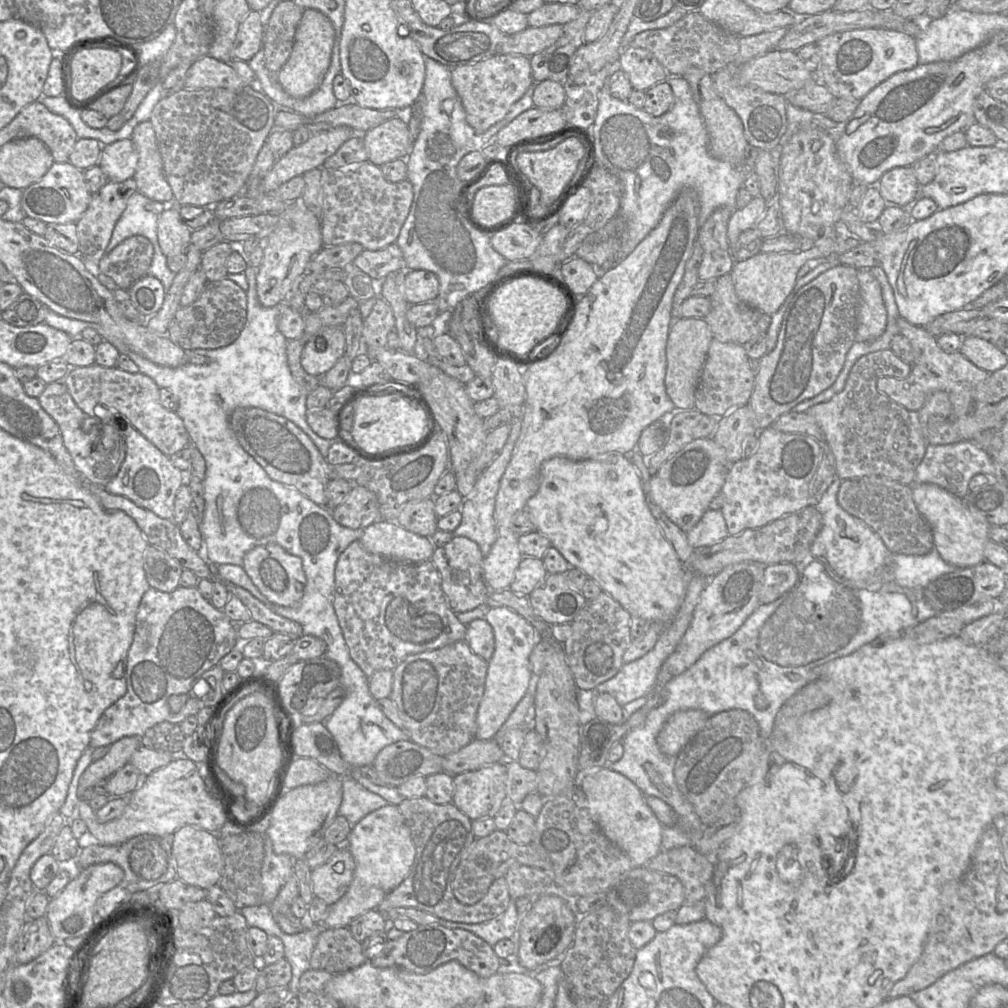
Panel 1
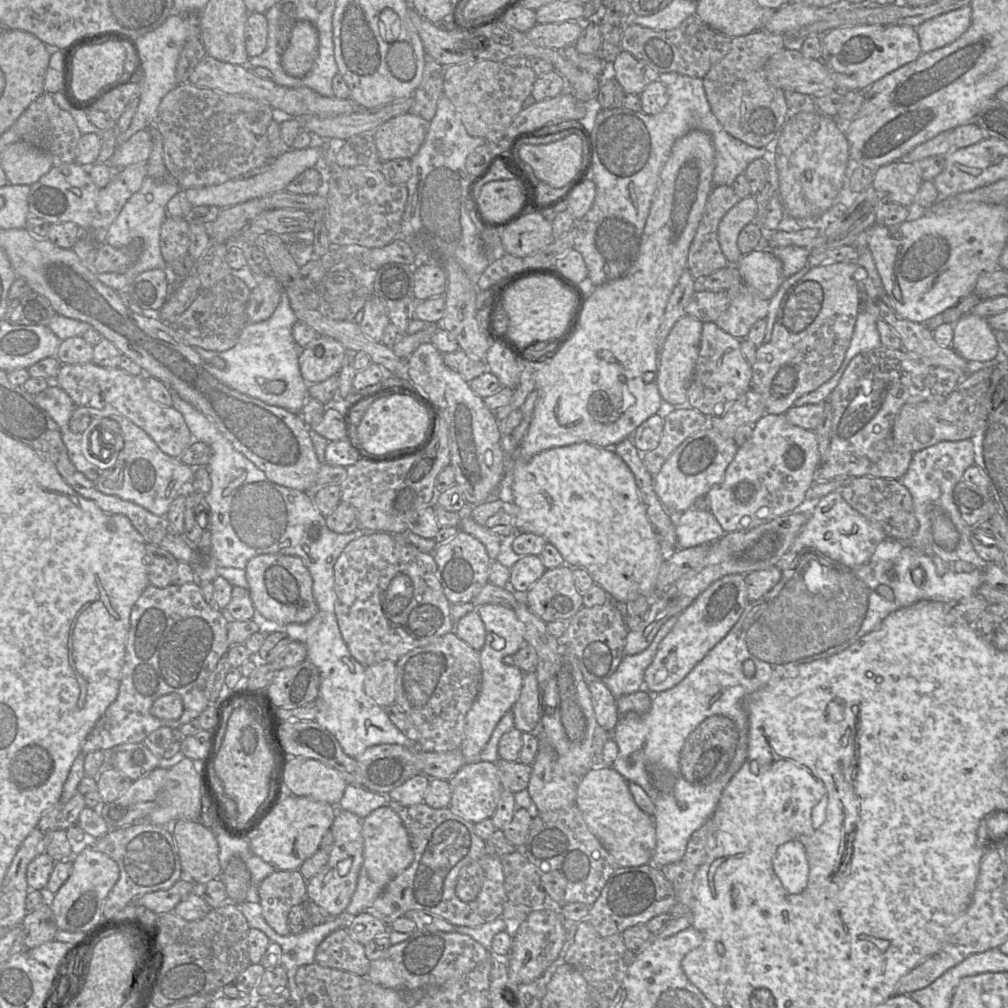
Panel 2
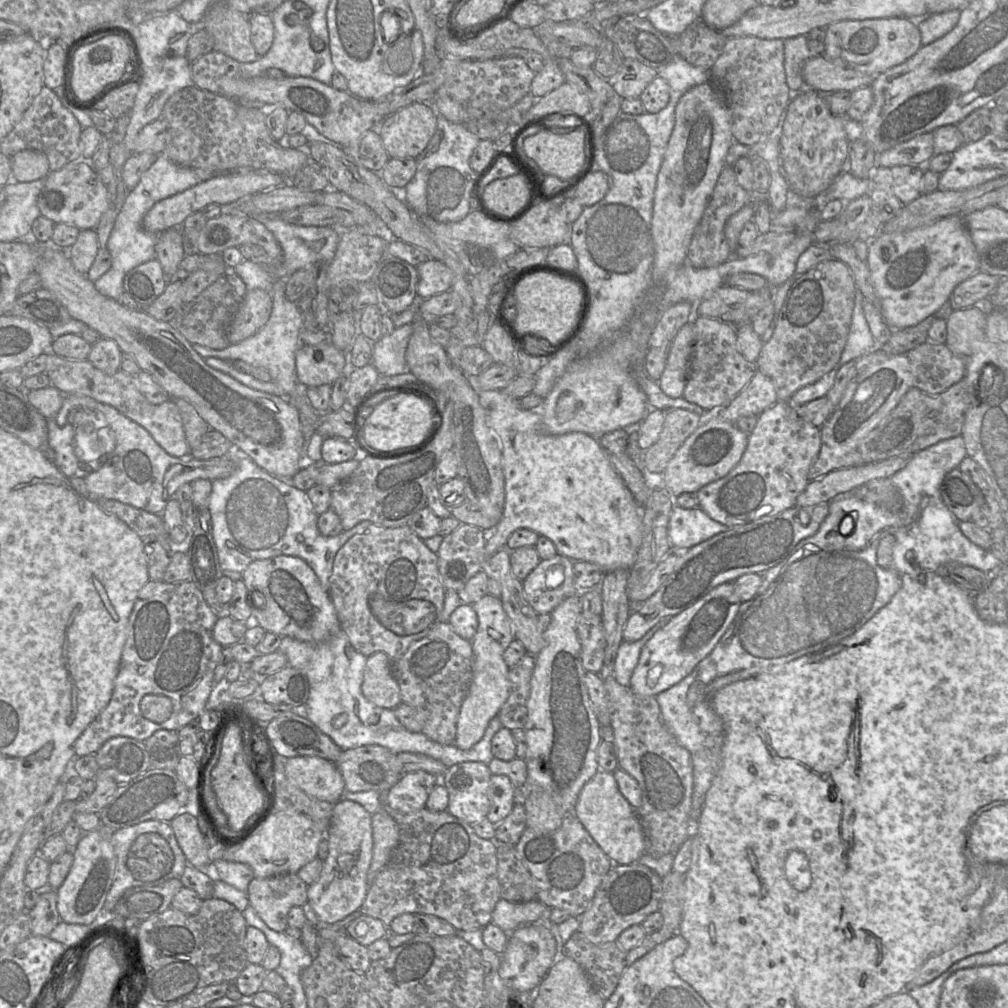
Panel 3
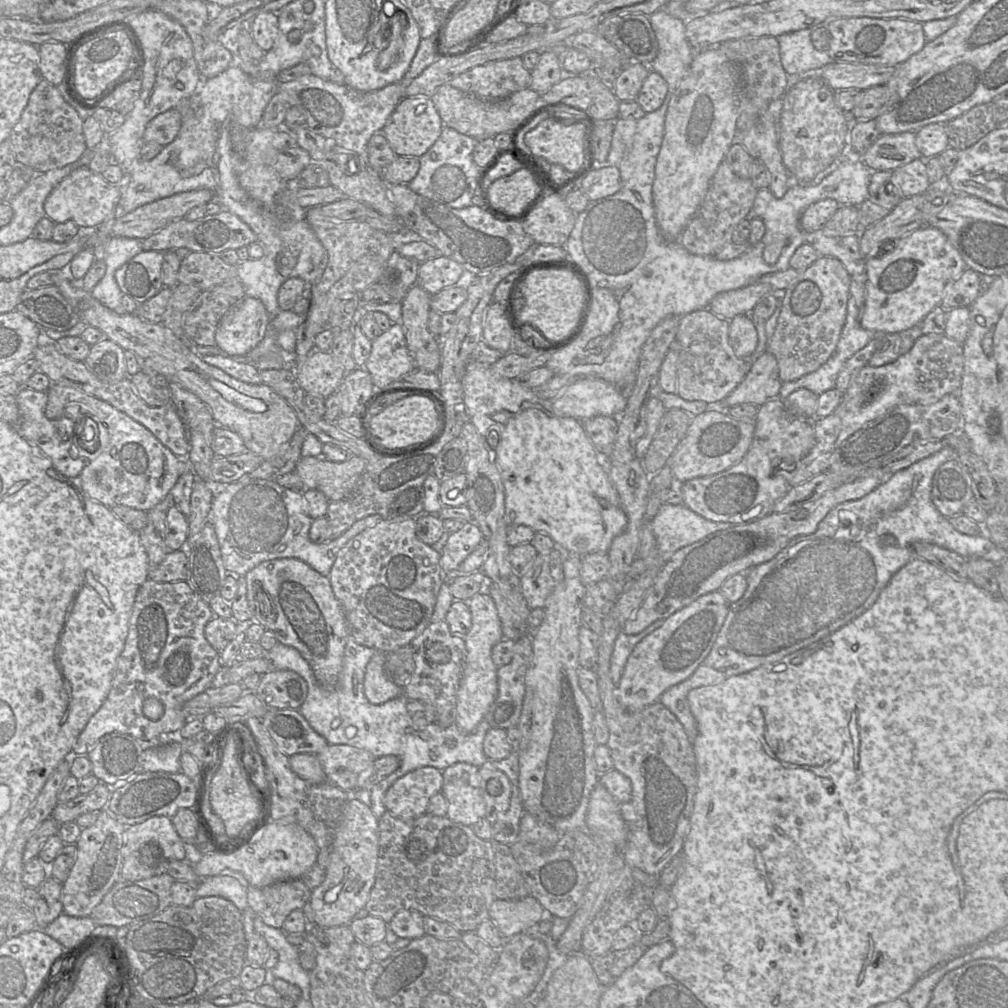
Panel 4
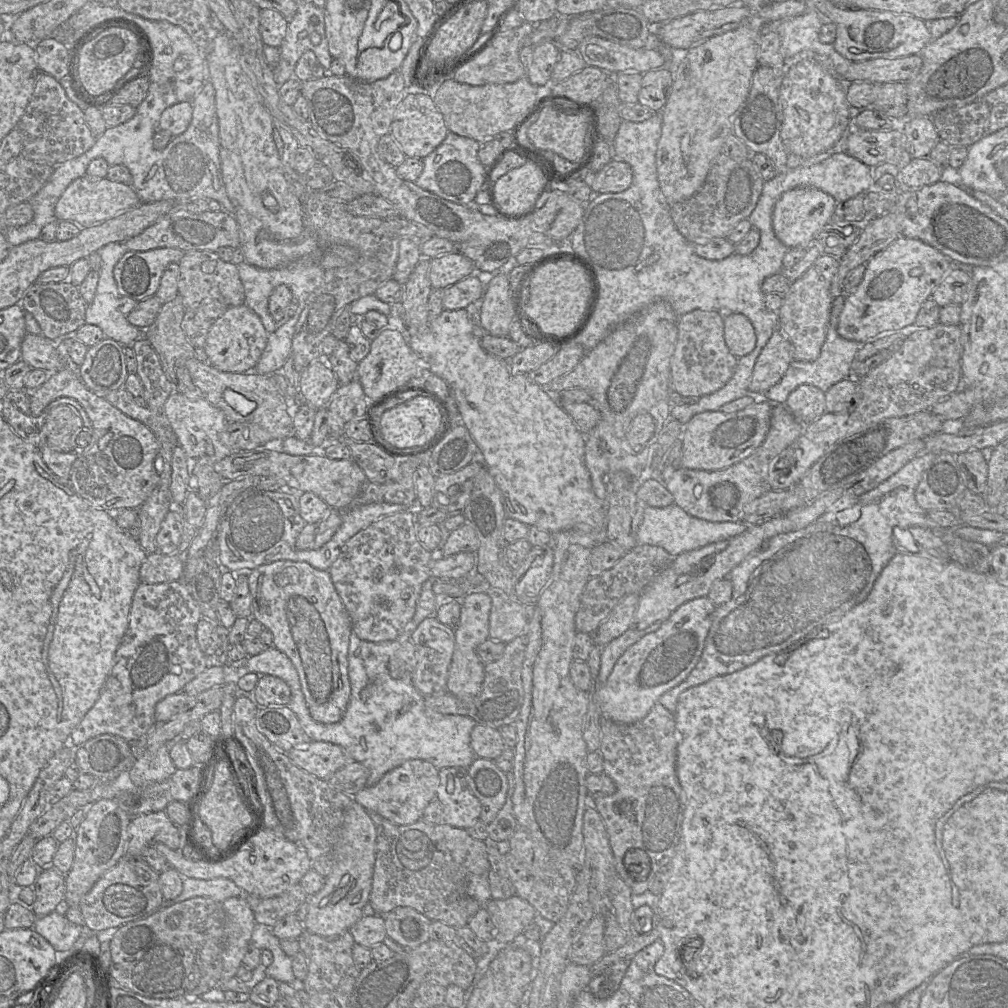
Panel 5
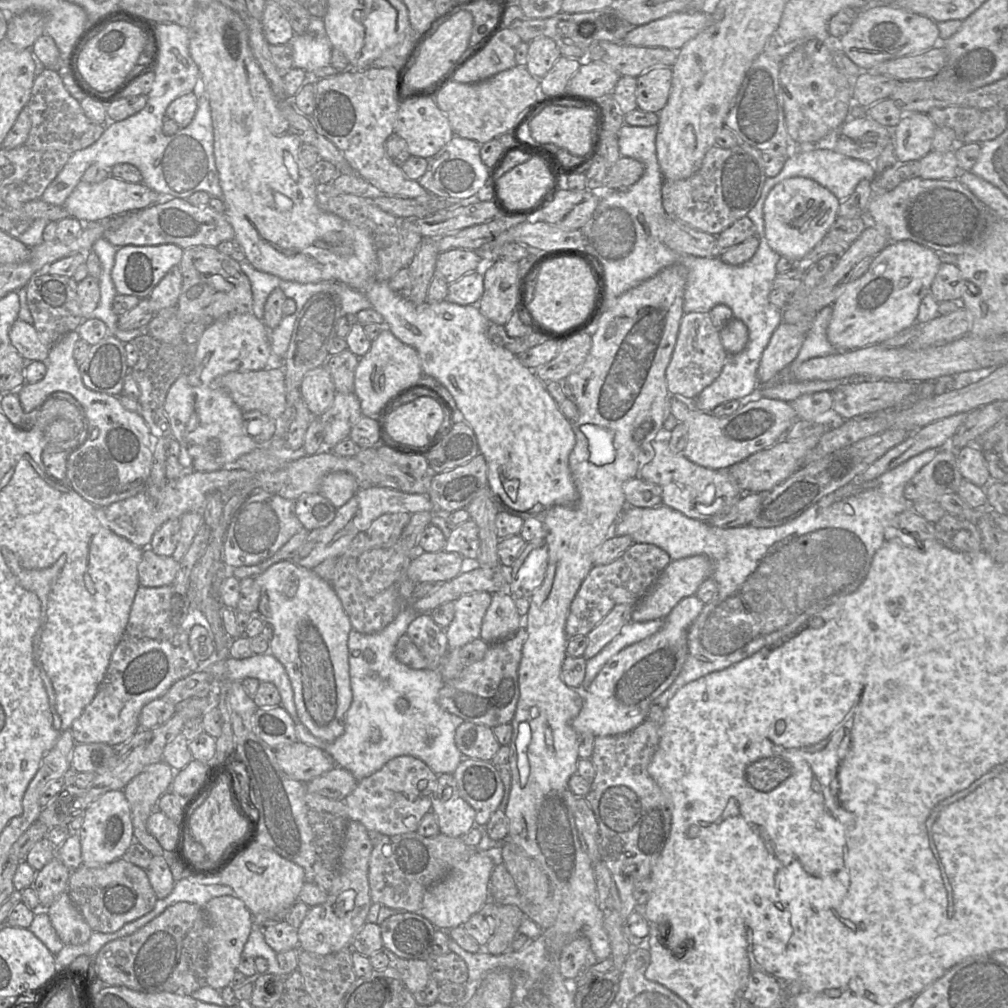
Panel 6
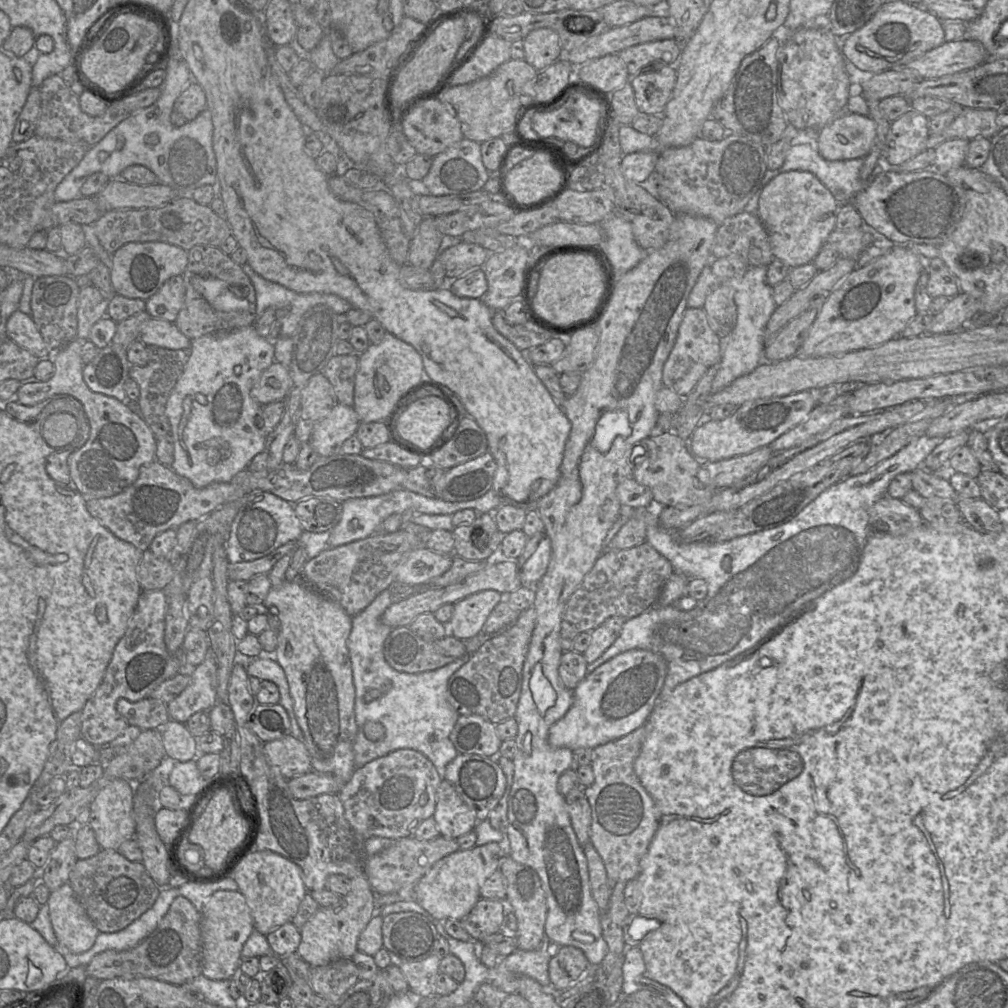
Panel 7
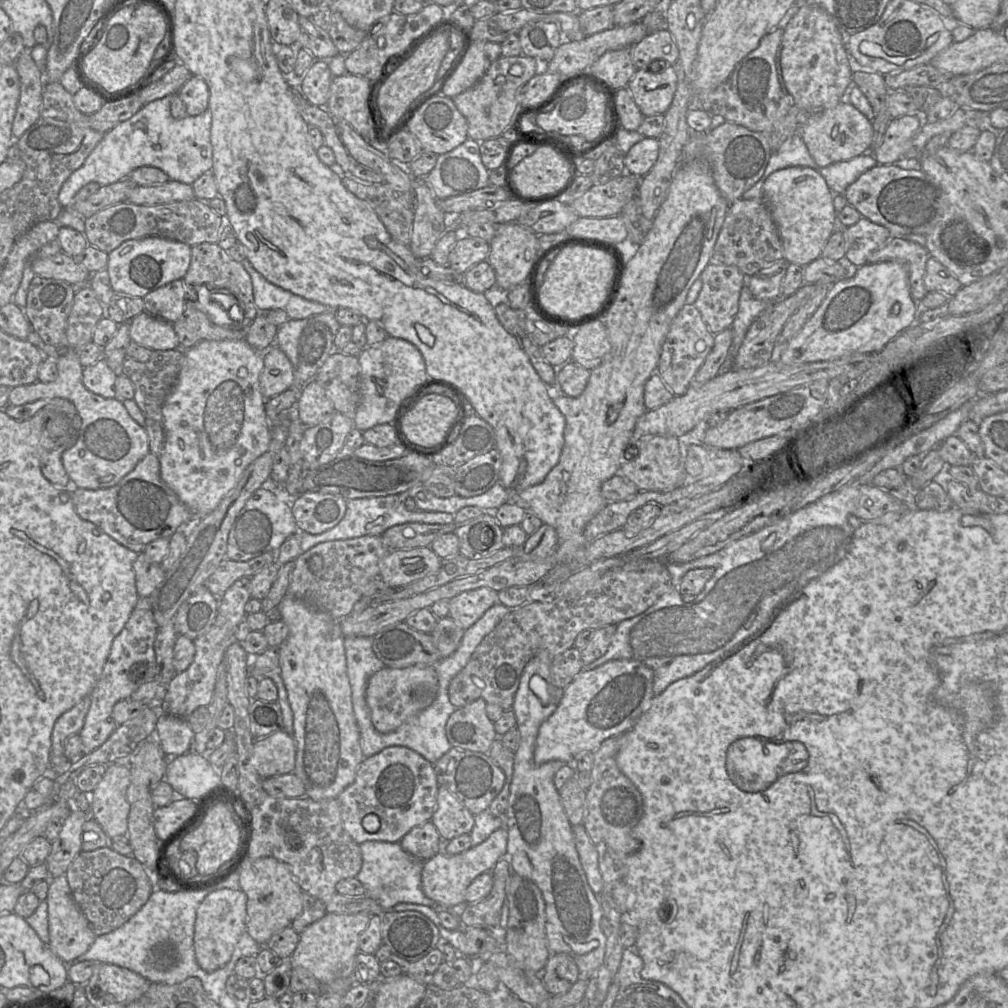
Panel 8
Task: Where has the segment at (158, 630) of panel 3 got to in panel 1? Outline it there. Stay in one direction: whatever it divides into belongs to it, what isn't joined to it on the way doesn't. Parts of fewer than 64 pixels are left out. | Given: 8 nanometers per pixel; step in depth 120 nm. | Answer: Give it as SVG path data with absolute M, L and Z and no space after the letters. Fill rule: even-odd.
M179 586L169 593L150 587L144 593L136 613L134 637L127 655L127 691L103 712L91 733L89 747L95 749L110 746L128 736L142 737L149 728L158 723L168 721L180 724L187 717L196 716L205 705L190 695L194 681L219 664L220 660L234 648L237 639L237 625L223 609L217 609L211 601L205 599L197 587ZM177 694L186 694L187 701L178 713L172 713L168 706L168 698Z

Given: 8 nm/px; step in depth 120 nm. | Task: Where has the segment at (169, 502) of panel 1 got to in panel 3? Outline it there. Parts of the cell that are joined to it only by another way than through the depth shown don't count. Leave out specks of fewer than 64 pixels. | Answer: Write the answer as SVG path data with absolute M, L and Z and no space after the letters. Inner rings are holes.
M67 394L64 395L63 403L56 414L56 423L59 426L64 426L68 423L68 414L70 410L74 407L81 406L82 408L87 408L94 412L101 412L104 414L107 422L110 425L110 435L113 437L113 433L115 435L115 447L114 450L110 453L107 453L107 461L103 464L103 466L91 472L84 478L84 482L89 494L96 498L105 498L105 499L113 499L125 504L129 504L133 507L143 509L150 513L154 514L162 514L165 509L167 503L174 497L177 489L185 483L191 483L197 479L209 479L215 480L219 478L226 478L230 476L235 470L235 464L228 457L215 457L208 460L199 460L192 458L190 456L187 457L175 457L168 454L150 435L150 433L143 428L141 425L132 421L122 413L120 413L114 407L98 402L97 400L77 394ZM116 466L122 471L123 476L125 478L124 484L118 486L115 483L115 470Z

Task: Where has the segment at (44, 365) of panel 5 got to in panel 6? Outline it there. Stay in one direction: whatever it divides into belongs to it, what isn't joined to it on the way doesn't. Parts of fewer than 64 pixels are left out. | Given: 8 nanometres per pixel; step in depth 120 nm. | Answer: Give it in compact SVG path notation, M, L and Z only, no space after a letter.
M19 318L13 323L9 330L11 344L26 362L45 362L50 348L38 337L33 325L30 325Z

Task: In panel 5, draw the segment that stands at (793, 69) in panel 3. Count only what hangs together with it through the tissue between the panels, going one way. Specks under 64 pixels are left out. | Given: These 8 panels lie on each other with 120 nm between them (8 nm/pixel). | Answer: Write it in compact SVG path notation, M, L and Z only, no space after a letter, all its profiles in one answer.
M807 9L804 13L768 23L766 31L775 31L780 38L780 53L784 59L790 58L803 50L814 51L826 56L840 75L845 75L852 63L839 54L833 44L822 43L819 32L824 23L821 16L814 10Z

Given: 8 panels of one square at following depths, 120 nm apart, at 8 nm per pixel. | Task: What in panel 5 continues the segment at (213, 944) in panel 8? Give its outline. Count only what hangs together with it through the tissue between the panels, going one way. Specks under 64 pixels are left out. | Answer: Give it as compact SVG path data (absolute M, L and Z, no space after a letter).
M245 894L230 897L222 902L226 915L226 947L223 952L222 981L235 977L256 924L254 914Z

